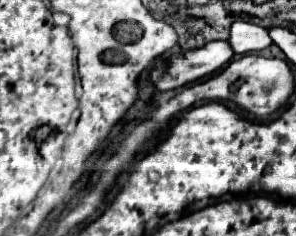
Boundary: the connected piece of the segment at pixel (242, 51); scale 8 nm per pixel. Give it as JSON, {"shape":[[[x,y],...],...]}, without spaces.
{"shape":[[[232,23],[230,27],[230,47],[238,55],[246,55],[252,51],[262,51],[272,45],[268,31],[254,23]]]}

